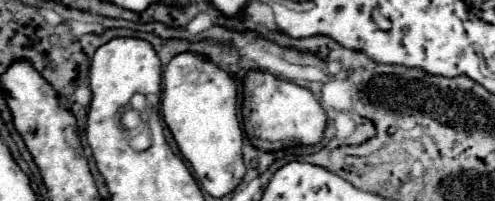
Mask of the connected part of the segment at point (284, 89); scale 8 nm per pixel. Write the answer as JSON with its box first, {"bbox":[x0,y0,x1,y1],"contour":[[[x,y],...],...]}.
{"bbox":[241,71,326,152],"contour":[[[262,71],[262,83],[252,91],[252,95],[246,99],[244,97],[244,80],[243,80],[243,102],[241,111],[241,119],[243,129],[249,141],[258,149],[268,152],[276,152],[292,146],[313,146],[322,139],[324,127],[326,127],[326,115],[320,107],[320,103],[316,101],[316,97],[307,88],[294,85],[290,81],[278,79],[269,72]]]}

